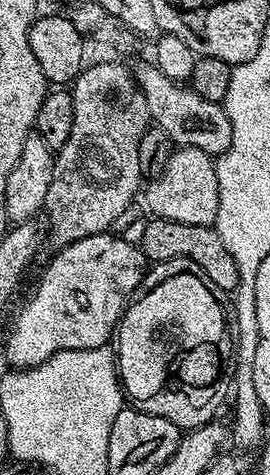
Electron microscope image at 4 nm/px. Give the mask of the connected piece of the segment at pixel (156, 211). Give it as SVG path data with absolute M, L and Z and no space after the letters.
M178 147L168 157L168 165L159 175L153 176L150 183L145 184L146 203L150 206L150 215L180 221L184 225L211 226L217 220L218 206L220 205L220 189L214 168L215 160L200 149Z

